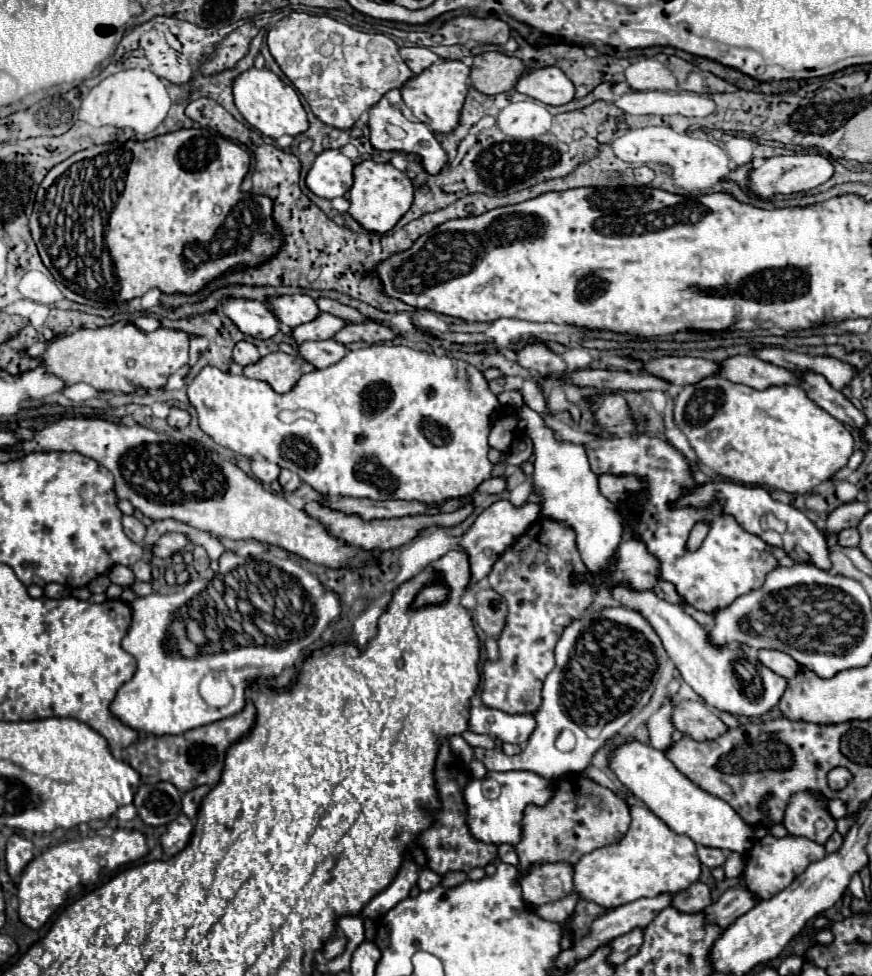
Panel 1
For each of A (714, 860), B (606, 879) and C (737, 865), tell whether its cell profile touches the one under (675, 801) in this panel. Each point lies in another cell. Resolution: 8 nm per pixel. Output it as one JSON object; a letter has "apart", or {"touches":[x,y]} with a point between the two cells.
{"A":{"touches":[712,846]},"B":{"touches":[667,824]},"C":{"touches":[736,851]}}

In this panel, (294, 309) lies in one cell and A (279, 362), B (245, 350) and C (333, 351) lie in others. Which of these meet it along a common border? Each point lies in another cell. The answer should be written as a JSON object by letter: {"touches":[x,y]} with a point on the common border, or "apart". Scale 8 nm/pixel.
{"A":"apart","B":"apart","C":"apart"}

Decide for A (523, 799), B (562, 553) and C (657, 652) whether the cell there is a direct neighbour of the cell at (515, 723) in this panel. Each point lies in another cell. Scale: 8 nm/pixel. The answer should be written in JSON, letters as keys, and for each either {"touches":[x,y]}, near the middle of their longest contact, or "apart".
{"A":"apart","B":{"touches":[505,711]},"C":{"touches":[534,730]}}

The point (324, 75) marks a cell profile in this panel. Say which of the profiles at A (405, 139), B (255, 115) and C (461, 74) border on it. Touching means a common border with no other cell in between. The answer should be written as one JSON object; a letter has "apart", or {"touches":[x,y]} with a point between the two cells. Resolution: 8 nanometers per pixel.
{"A":{"touches":[383,94]},"B":{"touches":[294,88]},"C":{"touches":[405,81]}}

